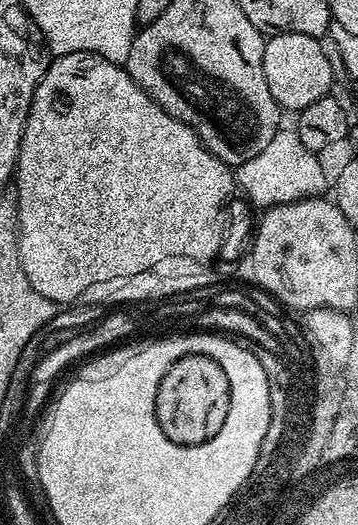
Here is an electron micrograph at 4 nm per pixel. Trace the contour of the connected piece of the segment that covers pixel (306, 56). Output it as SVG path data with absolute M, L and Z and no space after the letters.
M277 32L269 35L264 42L264 73L266 86L270 86L270 94L276 99L281 109L299 114L310 102L318 102L318 98L329 95L333 91L334 73L326 54L322 54L322 46L315 36L298 34L297 32Z

